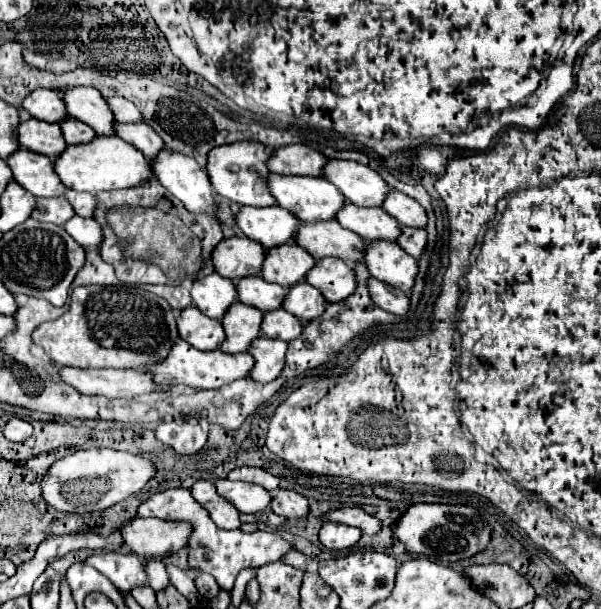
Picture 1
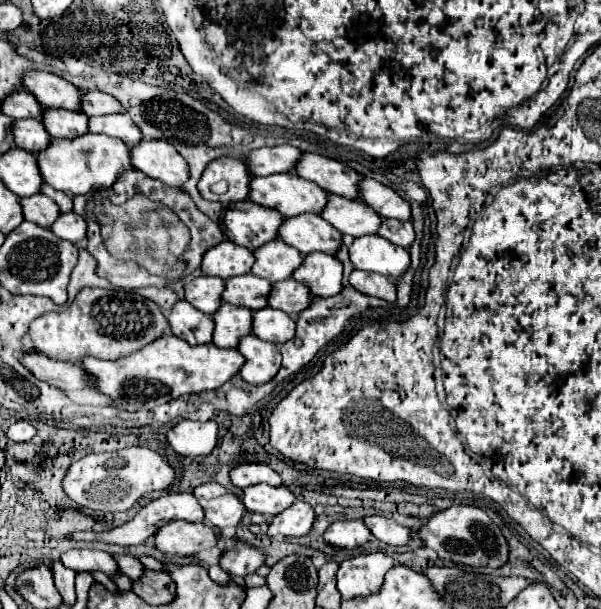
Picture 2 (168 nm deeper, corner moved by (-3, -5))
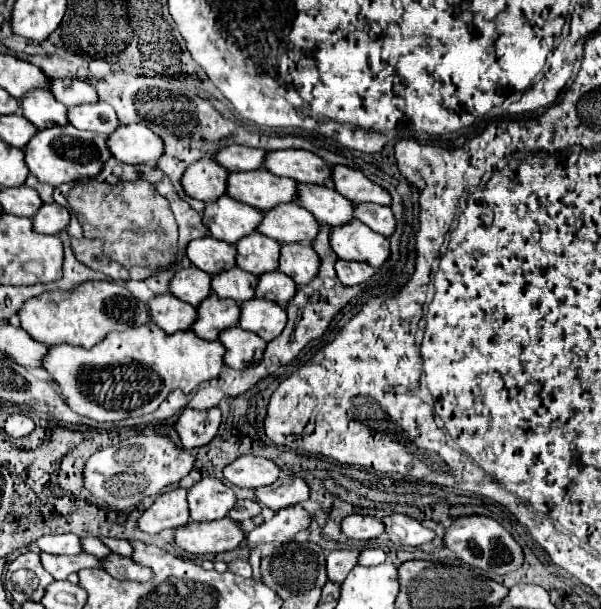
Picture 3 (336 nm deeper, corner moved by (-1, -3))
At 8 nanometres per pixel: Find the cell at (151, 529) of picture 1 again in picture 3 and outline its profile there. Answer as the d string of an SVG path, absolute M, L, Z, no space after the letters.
M232 518L214 522L192 522L176 530L176 546L190 554L218 554L240 546L246 534Z

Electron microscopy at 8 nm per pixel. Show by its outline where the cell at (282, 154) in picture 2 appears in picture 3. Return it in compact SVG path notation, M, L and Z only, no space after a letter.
M224 146L214 154L214 160L224 166L228 172L238 170L256 170L262 166L262 154L266 154L262 148L248 148L248 146Z

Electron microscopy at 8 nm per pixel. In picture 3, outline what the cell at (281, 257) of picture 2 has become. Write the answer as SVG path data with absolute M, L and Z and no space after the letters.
M252 232L240 238L234 244L234 248L236 248L236 266L254 276L278 268L280 244L276 240L270 240L268 236L262 236L260 232Z

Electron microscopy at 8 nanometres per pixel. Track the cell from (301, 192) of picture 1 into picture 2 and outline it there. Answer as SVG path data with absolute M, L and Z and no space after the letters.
M272 174L254 178L250 200L282 212L284 218L300 214L320 214L328 204L328 192L298 174Z

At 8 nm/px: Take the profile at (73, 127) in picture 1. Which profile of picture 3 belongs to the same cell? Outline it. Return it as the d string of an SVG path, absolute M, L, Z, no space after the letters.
M34 88L26 92L26 96L22 96L20 100L20 112L38 130L68 124L66 106L54 100L52 92L46 88Z

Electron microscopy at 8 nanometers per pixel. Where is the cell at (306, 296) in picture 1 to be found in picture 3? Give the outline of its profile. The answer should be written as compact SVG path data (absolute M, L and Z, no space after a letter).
M266 272L258 276L258 286L256 286L256 296L272 302L288 302L290 296L294 296L296 284L290 280L290 276L284 276L282 272Z

